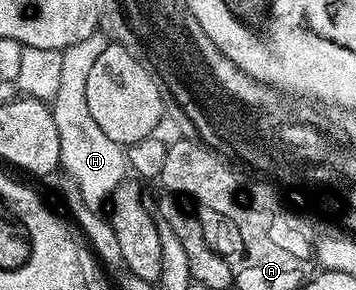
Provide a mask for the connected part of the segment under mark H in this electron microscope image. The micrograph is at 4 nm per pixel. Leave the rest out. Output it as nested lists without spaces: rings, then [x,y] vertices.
[[[94,34],[61,52],[63,71],[59,81],[59,94],[51,102],[55,130],[59,130],[60,167],[63,172],[65,168],[65,176],[70,181],[78,184],[81,195],[90,206],[101,206],[104,200],[106,203],[127,176],[126,149],[111,142],[111,138],[107,138],[107,134],[99,130],[95,118],[91,118],[90,108],[87,107],[87,78],[91,65],[97,61],[99,54],[103,54],[106,43],[106,37]]]

